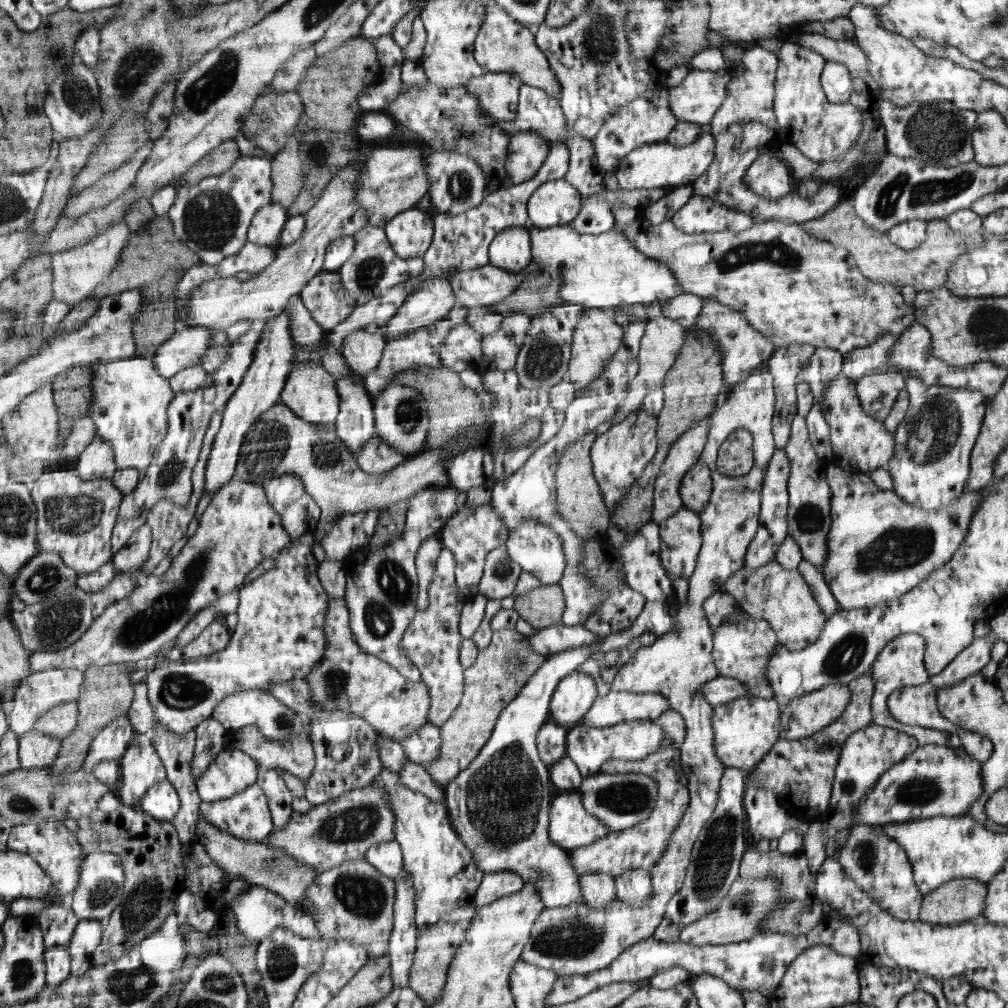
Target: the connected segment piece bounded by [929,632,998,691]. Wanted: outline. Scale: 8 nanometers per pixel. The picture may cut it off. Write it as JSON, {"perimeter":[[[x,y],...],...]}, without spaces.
{"perimeter":[[[993,632],[982,638],[975,637],[975,640],[963,652],[960,652],[956,658],[940,674],[929,675],[929,682],[937,688],[946,688],[954,686],[962,680],[966,680],[973,674],[980,673],[980,670],[991,660],[990,651],[994,642],[998,642]]]}

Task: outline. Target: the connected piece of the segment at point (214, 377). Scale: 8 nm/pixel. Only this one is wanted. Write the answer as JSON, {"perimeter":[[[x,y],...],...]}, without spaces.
{"perimeter":[[[265,320],[254,322],[248,333],[233,341],[227,360],[216,372],[208,374],[208,379],[200,385],[200,389],[192,393],[178,393],[174,396],[168,409],[168,435],[157,447],[156,457],[147,466],[144,478],[139,480],[136,488],[130,494],[125,495],[121,501],[116,524],[111,534],[111,549],[114,553],[126,546],[134,531],[147,523],[147,514],[161,498],[177,507],[184,507],[190,501],[193,493],[191,476],[202,451],[202,442],[210,423],[210,417],[216,412],[223,415],[227,401],[242,384],[252,364],[253,352],[260,340],[264,325]]]}

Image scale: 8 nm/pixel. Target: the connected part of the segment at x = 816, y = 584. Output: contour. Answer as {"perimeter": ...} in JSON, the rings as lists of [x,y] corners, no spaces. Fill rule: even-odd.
{"perimeter":[[[802,558],[796,569],[809,584],[814,598],[818,601],[828,620],[834,613],[838,612],[839,608],[828,583],[823,577],[821,568],[815,567],[809,560]]]}

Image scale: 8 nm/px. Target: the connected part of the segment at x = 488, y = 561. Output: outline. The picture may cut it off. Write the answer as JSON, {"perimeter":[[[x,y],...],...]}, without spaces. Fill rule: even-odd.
{"perimeter":[[[506,546],[495,548],[486,556],[478,593],[499,601],[506,596],[512,596],[523,570],[509,555]]]}

